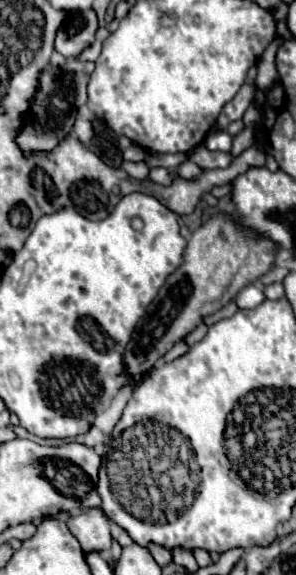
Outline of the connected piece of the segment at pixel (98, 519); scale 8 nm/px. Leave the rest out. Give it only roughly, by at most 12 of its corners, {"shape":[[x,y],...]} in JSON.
{"shape":[[101,509],[67,521],[83,553],[111,547],[109,519]]}

